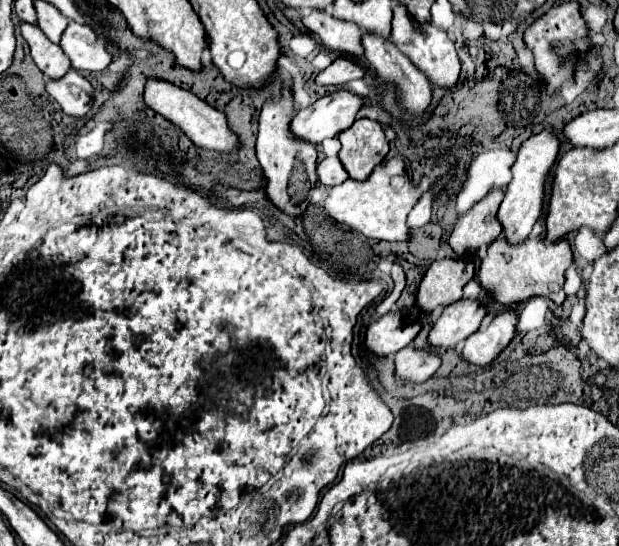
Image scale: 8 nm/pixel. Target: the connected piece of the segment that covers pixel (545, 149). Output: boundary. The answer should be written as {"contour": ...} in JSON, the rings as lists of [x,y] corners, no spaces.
{"contour":[[[545,128],[543,132],[531,136],[519,148],[517,160],[515,160],[515,164],[511,168],[513,178],[511,178],[511,182],[507,186],[505,198],[503,198],[501,208],[499,208],[499,218],[501,218],[501,224],[503,224],[503,234],[501,236],[507,238],[509,242],[513,242],[513,244],[523,242],[531,234],[531,228],[537,222],[537,218],[543,214],[545,184],[547,184],[549,170],[557,160],[559,148],[561,148],[561,138],[553,128]]]}

